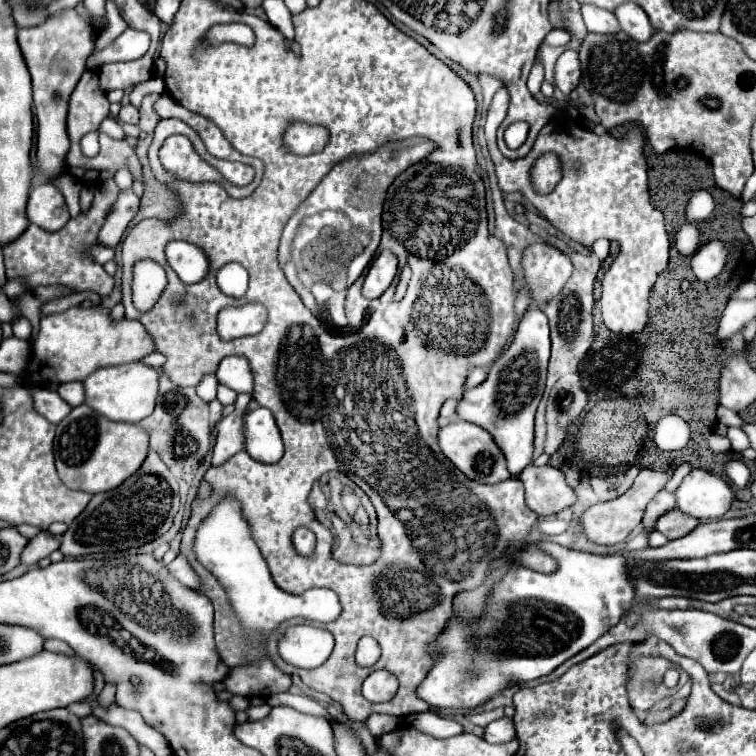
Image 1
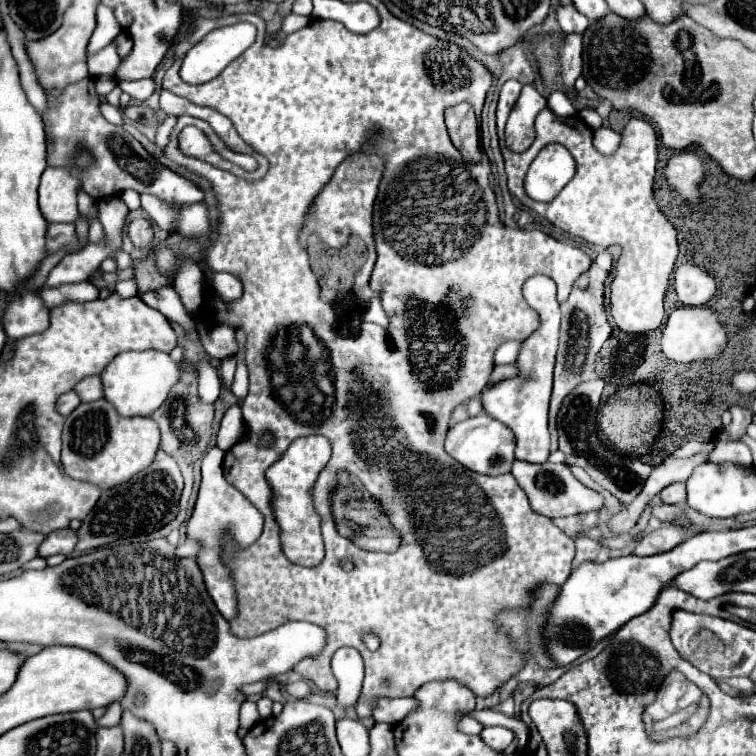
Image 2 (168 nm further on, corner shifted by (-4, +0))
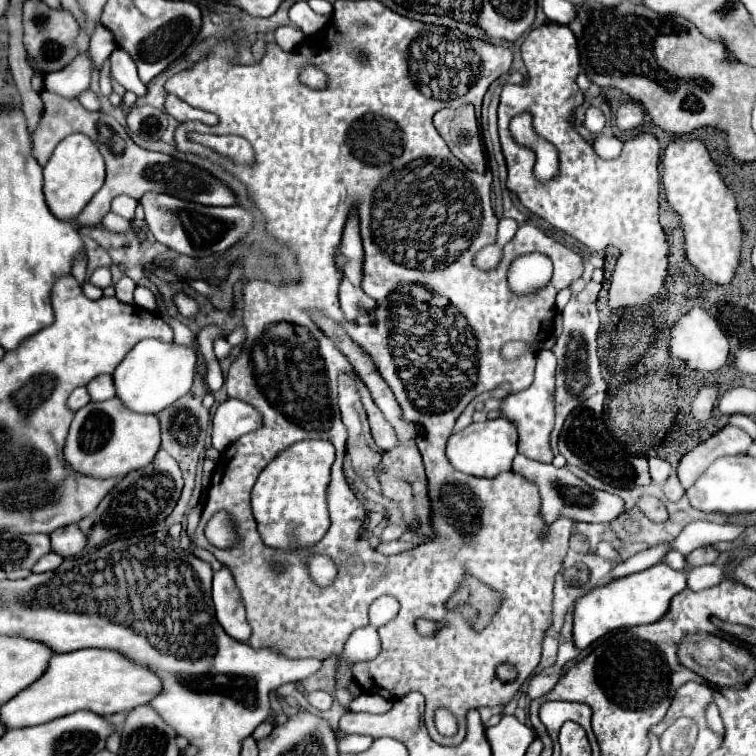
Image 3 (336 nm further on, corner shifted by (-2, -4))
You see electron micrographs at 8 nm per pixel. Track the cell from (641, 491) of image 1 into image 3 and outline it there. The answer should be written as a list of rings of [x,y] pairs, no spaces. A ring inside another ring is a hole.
[[[725,425],[719,433],[709,437],[707,441],[695,445],[689,453],[683,455],[679,467],[677,467],[677,477],[681,485],[687,489],[695,483],[695,479],[719,457],[725,455],[739,455],[745,453],[747,447],[753,443],[753,439],[739,427]]]

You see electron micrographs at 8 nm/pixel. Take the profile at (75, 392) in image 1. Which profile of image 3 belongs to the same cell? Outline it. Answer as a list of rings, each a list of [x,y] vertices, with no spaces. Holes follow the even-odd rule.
[[[99,375],[95,379],[91,379],[87,383],[87,391],[89,391],[89,397],[91,401],[107,401],[113,395],[113,377],[111,375]]]

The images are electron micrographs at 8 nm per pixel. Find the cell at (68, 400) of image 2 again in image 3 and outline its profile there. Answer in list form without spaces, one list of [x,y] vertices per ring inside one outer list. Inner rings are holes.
[[[77,387],[71,395],[69,395],[69,399],[67,399],[67,407],[75,413],[75,411],[79,411],[83,405],[87,405],[89,403],[89,395],[87,395],[87,391],[85,391],[85,387]]]

